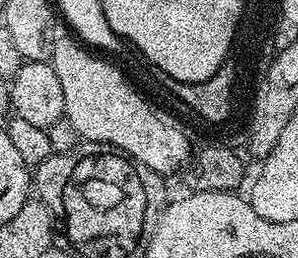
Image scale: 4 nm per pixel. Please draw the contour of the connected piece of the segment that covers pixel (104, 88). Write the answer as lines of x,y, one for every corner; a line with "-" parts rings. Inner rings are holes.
58,37
49,63
54,67
56,77
60,79
60,85
64,88
65,117
69,118
76,128
79,139
96,142
124,153
135,162
147,166
154,174
169,176
169,174
176,173
182,165
185,167
191,161
192,149
190,150
190,138
182,131
181,124
168,111
153,106
146,98
141,98
137,88
117,70
119,67
113,61
99,56
93,49
83,45
81,41
73,40
74,42
72,42
69,38
71,37

